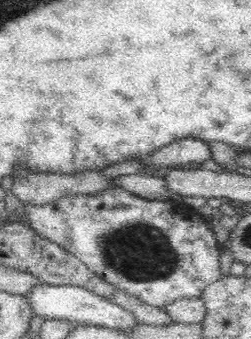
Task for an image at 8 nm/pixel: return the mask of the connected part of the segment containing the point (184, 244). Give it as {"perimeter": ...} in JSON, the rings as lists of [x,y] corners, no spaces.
{"perimeter":[[[113,186],[105,190],[103,194],[97,194],[95,196],[67,196],[59,198],[59,200],[53,200],[53,202],[49,202],[48,204],[25,205],[23,220],[30,224],[35,229],[35,232],[43,238],[58,244],[67,252],[75,254],[76,258],[82,260],[85,267],[90,272],[93,272],[93,275],[96,275],[108,284],[124,290],[129,296],[137,297],[141,302],[149,306],[163,309],[167,304],[171,304],[175,300],[181,300],[181,298],[201,298],[203,290],[222,278],[221,264],[219,264],[219,258],[221,256],[221,249],[219,249],[220,243],[215,239],[215,234],[209,227],[208,219],[201,216],[195,209],[175,201],[147,200],[124,190],[124,188]]]}

